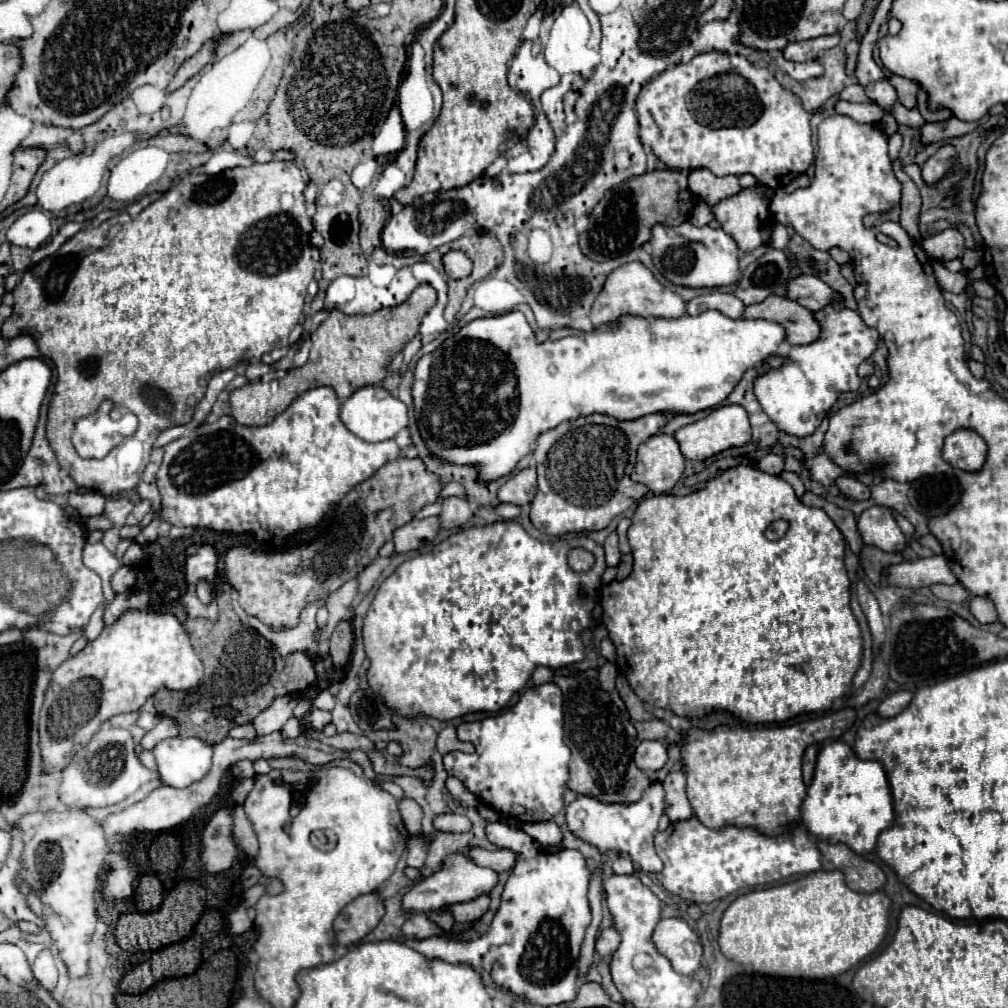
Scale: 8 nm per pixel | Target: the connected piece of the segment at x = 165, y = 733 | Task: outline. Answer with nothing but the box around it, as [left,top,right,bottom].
[141,717,179,751]

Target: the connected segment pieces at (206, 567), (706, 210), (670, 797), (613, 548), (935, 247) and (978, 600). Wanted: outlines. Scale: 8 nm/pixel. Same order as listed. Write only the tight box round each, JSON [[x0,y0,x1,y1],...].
[[187,545,217,585],[690,202,713,227],[663,771,693,823],[605,533,621,567],[921,229,963,261],[969,595,997,623]]

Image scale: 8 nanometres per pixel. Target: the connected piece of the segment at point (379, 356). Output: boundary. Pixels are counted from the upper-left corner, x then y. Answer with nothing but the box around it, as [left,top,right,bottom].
[229,283,437,425]

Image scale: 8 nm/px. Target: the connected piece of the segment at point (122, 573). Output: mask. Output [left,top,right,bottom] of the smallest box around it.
[111,567,135,593]

